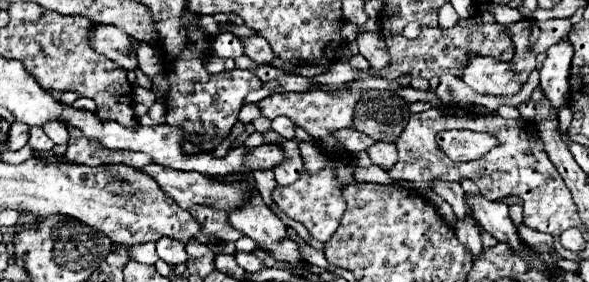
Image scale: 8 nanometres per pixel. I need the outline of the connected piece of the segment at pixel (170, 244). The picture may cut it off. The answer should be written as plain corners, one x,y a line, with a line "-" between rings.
159,239
157,241
157,253
159,257
169,263
169,265
179,265
187,261
187,251
185,251
185,243
179,243
175,239

